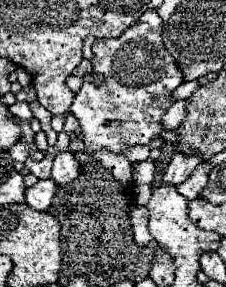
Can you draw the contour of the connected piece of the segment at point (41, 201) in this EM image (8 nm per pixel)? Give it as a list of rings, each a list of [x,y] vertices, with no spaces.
[[[53,178],[47,180],[39,180],[35,186],[25,190],[25,202],[33,208],[33,210],[47,210],[53,196],[57,192],[57,184]]]

